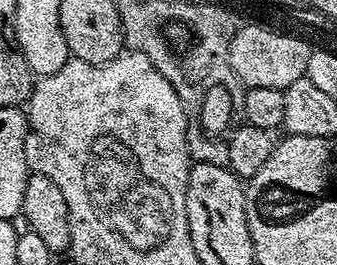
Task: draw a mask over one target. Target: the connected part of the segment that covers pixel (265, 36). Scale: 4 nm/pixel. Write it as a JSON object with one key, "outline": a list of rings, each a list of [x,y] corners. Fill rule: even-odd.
{"outline":[[[263,25],[241,27],[231,36],[231,44],[227,51],[227,61],[232,75],[235,74],[247,88],[277,88],[287,90],[293,80],[301,80],[307,72],[312,43],[297,37],[271,31]]]}

